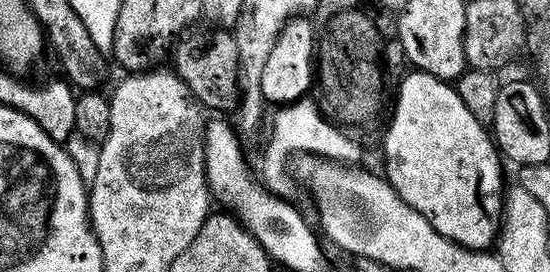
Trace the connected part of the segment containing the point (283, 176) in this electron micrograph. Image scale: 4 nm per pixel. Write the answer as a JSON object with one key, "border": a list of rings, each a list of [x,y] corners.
{"border":[[[311,98],[297,99],[294,103],[281,106],[272,119],[272,140],[264,151],[264,164],[260,171],[264,174],[263,186],[274,195],[288,197],[292,191],[293,176],[290,174],[288,155],[311,155],[321,159],[331,159],[333,163],[355,164],[360,155],[360,147],[337,124],[320,114],[320,108]]]}

